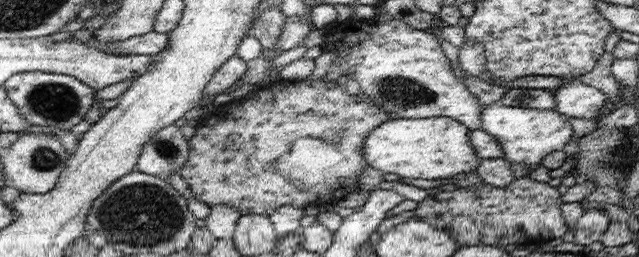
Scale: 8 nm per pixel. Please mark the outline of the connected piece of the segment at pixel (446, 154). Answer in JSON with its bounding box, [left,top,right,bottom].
[363,116,479,179]

